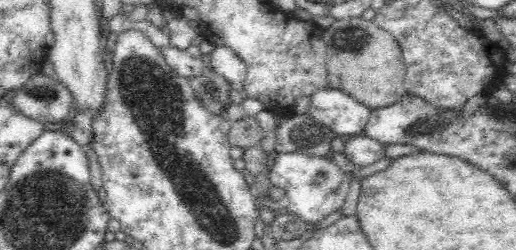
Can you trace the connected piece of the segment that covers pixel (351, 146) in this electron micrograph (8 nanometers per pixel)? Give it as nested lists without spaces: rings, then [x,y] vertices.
[[[358,134],[345,142],[344,156],[356,168],[370,166],[374,162],[385,158],[385,151],[388,145],[380,142],[379,140],[368,138],[366,135]]]

